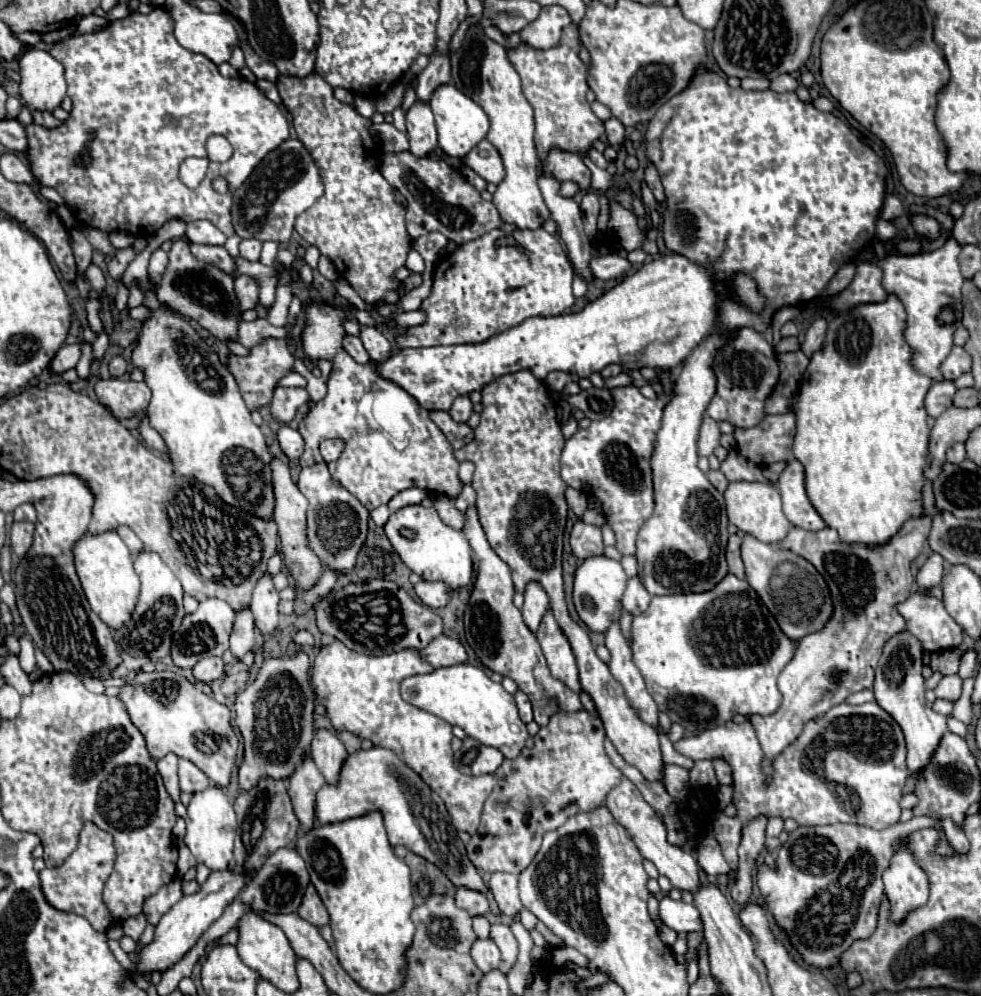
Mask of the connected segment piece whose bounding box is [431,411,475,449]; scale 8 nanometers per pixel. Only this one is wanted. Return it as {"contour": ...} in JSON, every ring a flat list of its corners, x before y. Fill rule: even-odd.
{"contour":[[431,411,431,421,447,435,447,439,451,441,451,445,455,449,465,447,467,443,473,441,473,429,467,423,457,423,451,419,451,415,447,411]]}

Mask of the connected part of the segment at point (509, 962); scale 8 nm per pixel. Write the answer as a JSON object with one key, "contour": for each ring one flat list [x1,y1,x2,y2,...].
{"contour":[[497,923,497,925,491,927,491,939,495,941,495,945,501,951,499,971,503,975,507,975,513,969,515,961,517,961,517,939,511,933,511,929,507,925,501,925,501,923]]}

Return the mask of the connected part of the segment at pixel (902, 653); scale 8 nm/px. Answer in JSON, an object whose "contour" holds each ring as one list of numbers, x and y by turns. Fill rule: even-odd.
{"contour":[[901,631,895,633,885,643,875,673,875,699,903,729,907,749,906,764,911,773,923,769,931,761,931,755,939,745,939,739,947,731,947,717,935,713,925,705,925,679,921,675,921,669,923,669,921,641,909,631]]}

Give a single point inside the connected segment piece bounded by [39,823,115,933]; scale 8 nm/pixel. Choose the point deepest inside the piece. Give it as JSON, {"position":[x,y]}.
{"position":[75,887]}

